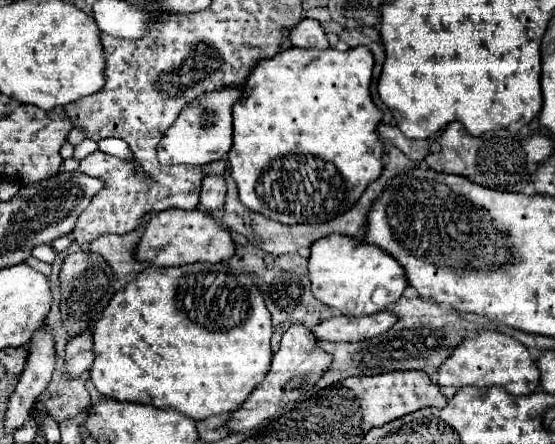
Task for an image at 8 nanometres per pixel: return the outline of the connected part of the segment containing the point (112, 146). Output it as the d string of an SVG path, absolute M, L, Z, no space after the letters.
M103 139L103 141L99 141L99 149L109 153L109 155L115 155L115 157L127 161L127 163L135 161L129 145L123 139Z

